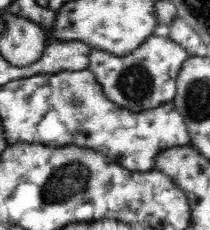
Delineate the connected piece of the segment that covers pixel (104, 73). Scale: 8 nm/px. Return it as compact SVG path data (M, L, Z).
M151 34L133 53L119 57L107 51L91 51L90 63L87 69L91 70L105 94L131 111L143 111L147 108L159 107L176 96L177 77L183 69L183 63L191 59L187 48L175 42L168 36L162 37Z

